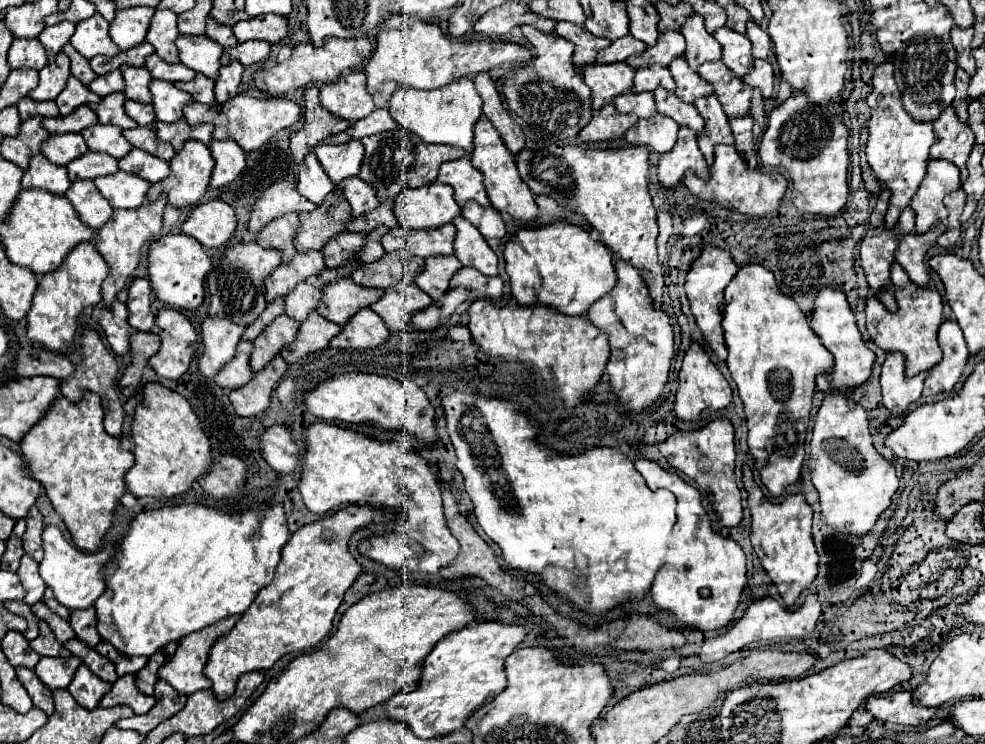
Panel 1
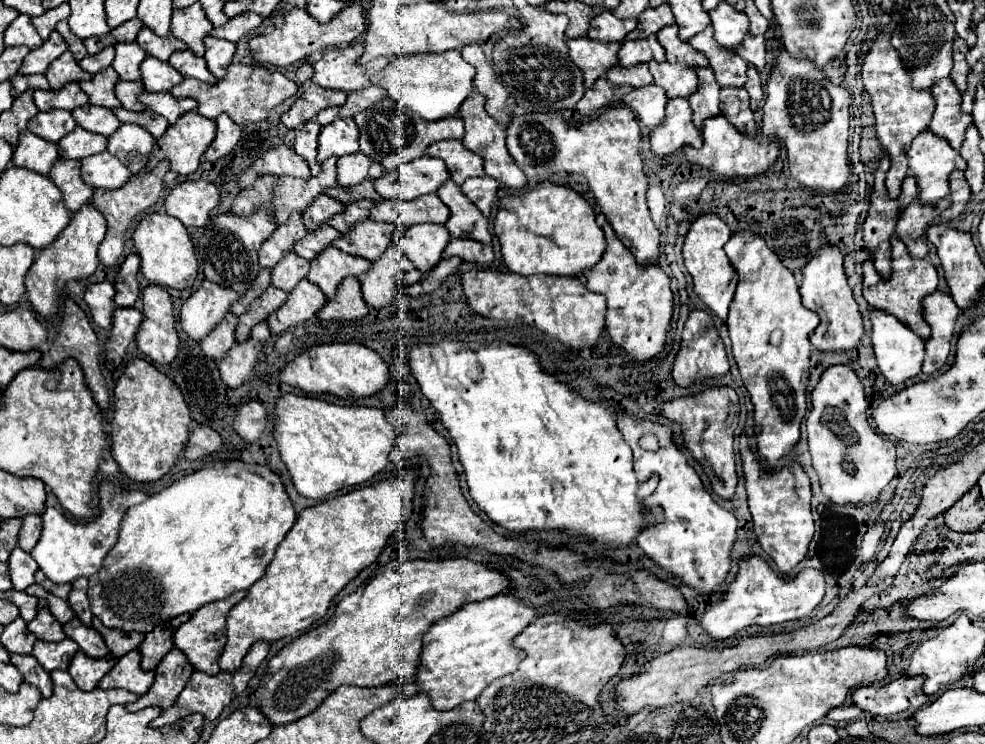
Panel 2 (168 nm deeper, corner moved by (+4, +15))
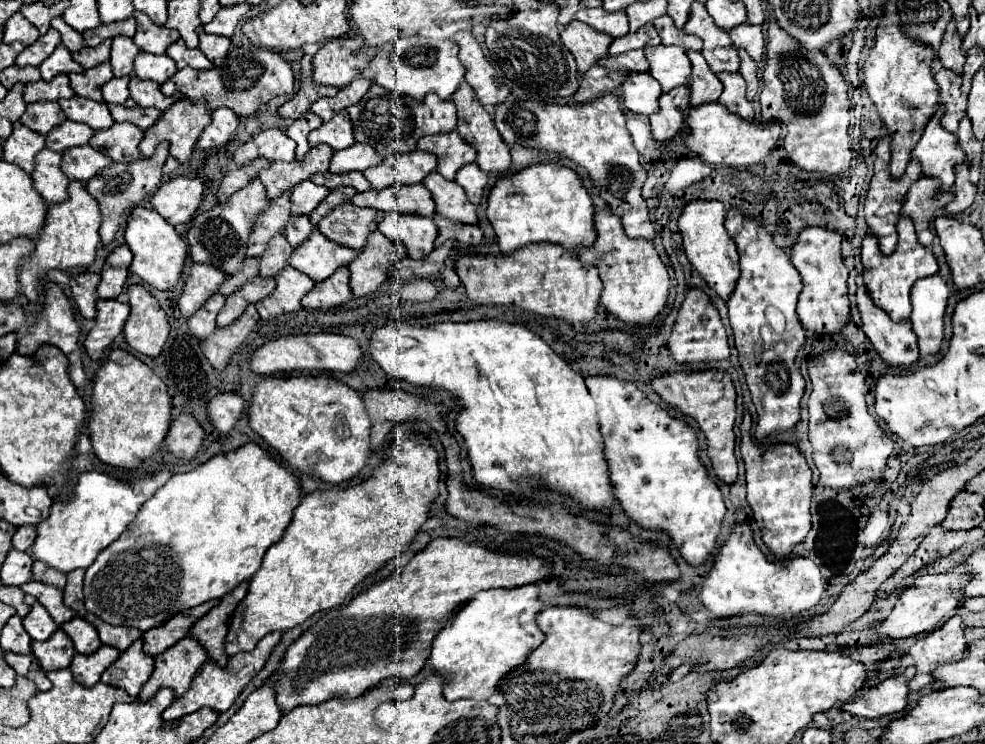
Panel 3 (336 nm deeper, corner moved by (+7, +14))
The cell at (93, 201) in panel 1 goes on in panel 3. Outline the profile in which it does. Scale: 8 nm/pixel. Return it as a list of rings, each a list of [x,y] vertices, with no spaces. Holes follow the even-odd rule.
[[[42,149],[34,159],[34,171],[32,181],[34,189],[40,193],[40,197],[46,203],[62,203],[68,197],[68,183],[70,179],[60,171],[62,155],[50,149]]]

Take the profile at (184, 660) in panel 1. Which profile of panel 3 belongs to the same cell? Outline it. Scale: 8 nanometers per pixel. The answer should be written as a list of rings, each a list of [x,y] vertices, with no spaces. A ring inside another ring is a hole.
[[[242,581],[234,591],[222,597],[220,603],[194,625],[194,629],[190,629],[190,637],[196,637],[208,649],[208,655],[218,659],[218,665],[228,663],[228,655],[224,655],[224,639],[228,635],[232,613],[236,605],[246,597],[246,591],[248,581]]]

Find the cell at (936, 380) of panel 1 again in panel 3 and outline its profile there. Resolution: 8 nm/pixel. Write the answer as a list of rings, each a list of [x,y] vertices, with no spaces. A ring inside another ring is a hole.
[[[936,273],[912,287],[912,329],[918,337],[920,355],[938,353],[944,337],[944,311],[948,301],[946,281]]]

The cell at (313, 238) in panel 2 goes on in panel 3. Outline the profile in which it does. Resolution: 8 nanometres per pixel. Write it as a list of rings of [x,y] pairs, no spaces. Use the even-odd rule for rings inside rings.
[[[292,215],[286,223],[284,235],[290,241],[290,245],[300,245],[304,237],[310,237],[310,231],[314,231],[314,225],[308,221],[308,215]]]

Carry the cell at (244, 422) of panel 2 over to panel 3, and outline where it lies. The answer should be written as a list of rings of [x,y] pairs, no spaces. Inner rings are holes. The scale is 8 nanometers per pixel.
[[[218,393],[208,401],[206,409],[210,423],[220,433],[228,433],[244,413],[244,399],[234,393]]]

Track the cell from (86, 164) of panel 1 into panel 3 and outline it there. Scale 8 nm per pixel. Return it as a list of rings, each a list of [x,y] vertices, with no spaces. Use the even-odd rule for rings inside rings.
[[[70,119],[62,121],[60,125],[56,125],[48,135],[46,135],[46,147],[52,151],[66,151],[70,147],[76,145],[86,145],[90,141],[90,137],[94,135],[94,131],[84,125],[84,123],[74,123]]]

